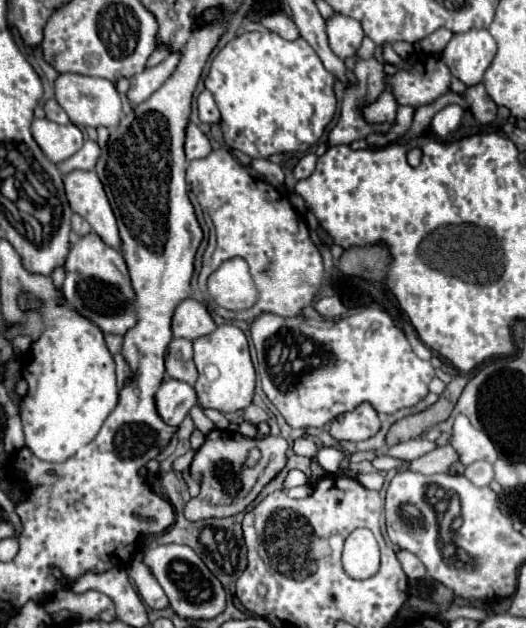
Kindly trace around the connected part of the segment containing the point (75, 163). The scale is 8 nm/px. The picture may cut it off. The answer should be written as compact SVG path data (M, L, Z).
M87 139L85 145L83 145L75 155L71 155L69 159L65 159L65 161L59 163L59 171L61 171L63 175L67 175L67 173L71 173L71 171L75 171L75 169L91 171L91 169L95 169L97 159L99 159L99 145L97 145L95 141L89 141L89 139Z

